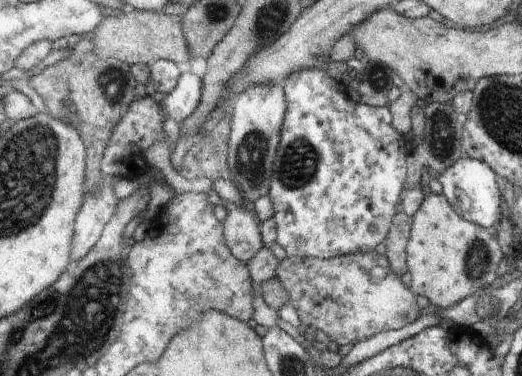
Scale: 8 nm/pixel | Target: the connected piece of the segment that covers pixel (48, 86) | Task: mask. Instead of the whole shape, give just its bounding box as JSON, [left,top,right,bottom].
[25,42,138,194]

